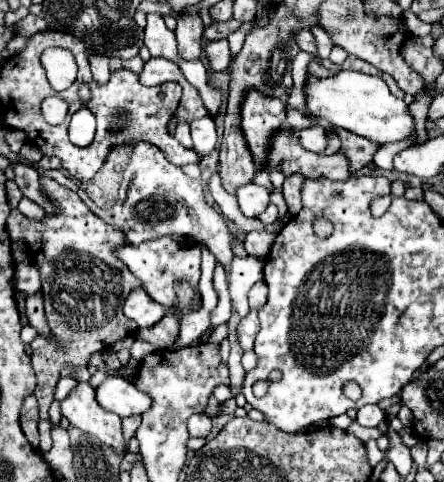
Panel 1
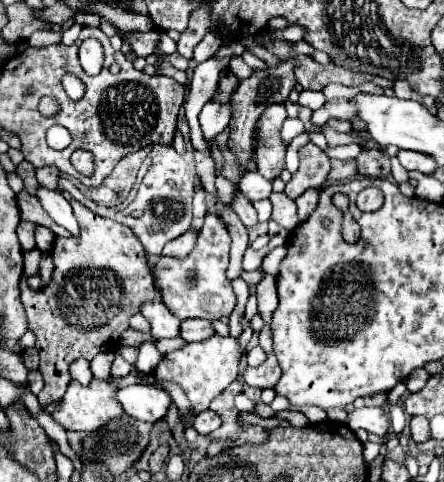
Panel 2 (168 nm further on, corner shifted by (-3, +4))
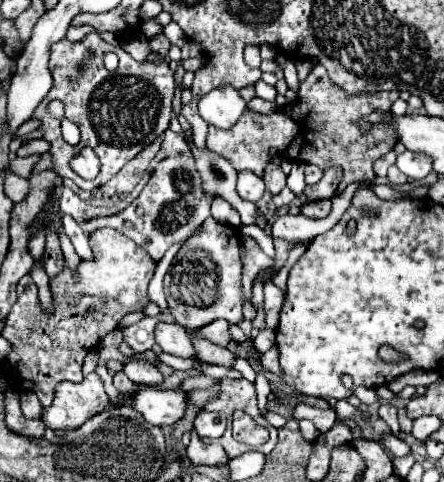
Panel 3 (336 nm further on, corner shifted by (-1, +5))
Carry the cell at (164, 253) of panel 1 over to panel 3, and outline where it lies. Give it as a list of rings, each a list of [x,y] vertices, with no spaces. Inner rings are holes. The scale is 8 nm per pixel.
[[[208,218],[202,228],[190,236],[178,254],[174,264],[164,276],[164,292],[168,298],[170,314],[180,326],[202,328],[218,318],[230,324],[240,324],[242,316],[242,260],[240,260],[240,240],[238,230]]]

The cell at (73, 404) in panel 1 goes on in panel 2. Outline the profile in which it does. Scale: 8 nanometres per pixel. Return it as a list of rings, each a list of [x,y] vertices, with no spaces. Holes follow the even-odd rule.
[[[92,379],[90,385],[80,385],[78,381],[70,381],[64,397],[62,397],[62,403],[60,407],[52,413],[52,417],[68,431],[86,431],[86,433],[92,433],[92,431],[98,431],[100,427],[108,425],[112,419],[120,419],[120,415],[124,413],[120,403],[116,403],[114,399],[114,391],[116,387],[108,381],[100,381],[100,379]]]

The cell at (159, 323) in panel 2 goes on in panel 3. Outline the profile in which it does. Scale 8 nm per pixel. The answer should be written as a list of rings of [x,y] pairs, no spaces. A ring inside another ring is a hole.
[[[160,322],[156,326],[156,342],[166,354],[178,356],[178,358],[194,358],[194,346],[188,340],[188,334],[180,324],[166,324]]]

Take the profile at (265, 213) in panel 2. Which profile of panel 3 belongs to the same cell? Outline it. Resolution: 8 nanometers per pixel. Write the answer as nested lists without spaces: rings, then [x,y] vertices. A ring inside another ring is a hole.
[[[182,114],[178,116],[178,120],[180,120],[182,132],[184,132],[184,140],[186,140],[188,148],[192,150],[192,154],[196,158],[196,170],[202,176],[206,196],[226,200],[234,210],[238,210],[242,224],[254,224],[256,204],[254,202],[244,202],[236,194],[236,170],[220,154],[214,154],[208,148],[196,148],[194,140],[192,140],[190,124],[186,122],[186,118],[182,118]]]

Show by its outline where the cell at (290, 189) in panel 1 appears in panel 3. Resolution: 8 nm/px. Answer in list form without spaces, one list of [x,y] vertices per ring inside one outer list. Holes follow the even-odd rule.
[[[322,200],[322,202],[308,202],[302,206],[302,214],[308,218],[326,218],[332,210],[332,202],[330,200]]]

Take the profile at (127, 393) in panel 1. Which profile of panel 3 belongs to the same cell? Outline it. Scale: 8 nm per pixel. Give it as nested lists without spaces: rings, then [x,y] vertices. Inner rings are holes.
[[[142,390],[134,396],[132,408],[154,426],[178,422],[188,408],[188,396],[182,390]]]

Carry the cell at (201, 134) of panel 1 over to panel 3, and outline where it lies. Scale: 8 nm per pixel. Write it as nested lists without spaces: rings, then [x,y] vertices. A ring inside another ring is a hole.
[[[220,86],[218,90],[202,96],[198,108],[206,124],[216,128],[230,128],[246,110],[246,102],[232,86]]]

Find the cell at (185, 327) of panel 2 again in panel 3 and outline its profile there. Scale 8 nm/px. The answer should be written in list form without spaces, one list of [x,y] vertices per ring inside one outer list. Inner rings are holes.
[[[216,320],[212,322],[210,326],[204,326],[198,330],[198,334],[202,334],[204,338],[208,338],[212,344],[218,344],[218,346],[228,346],[234,338],[230,336],[230,324],[226,320]]]

